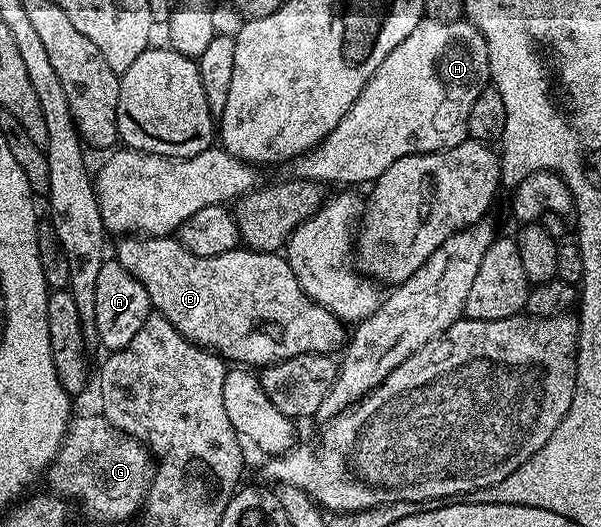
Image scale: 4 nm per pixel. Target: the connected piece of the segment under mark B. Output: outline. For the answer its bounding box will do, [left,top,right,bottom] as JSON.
[115,235,347,367]

